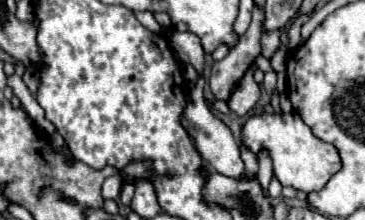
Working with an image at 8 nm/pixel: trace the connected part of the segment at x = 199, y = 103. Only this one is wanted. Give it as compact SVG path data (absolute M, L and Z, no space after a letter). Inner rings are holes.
M203 75L198 77L195 84L195 88L191 90L189 98L187 98L187 106L183 110L183 116L181 116L181 122L183 122L183 128L187 130L187 134L191 136L193 144L195 144L195 150L201 154L203 162L219 172L219 174L225 174L225 176L233 176L233 178L239 178L245 174L245 166L243 166L243 160L239 156L239 144L237 140L233 138L231 130L213 114L213 110L205 104L205 98L203 98L205 79Z

